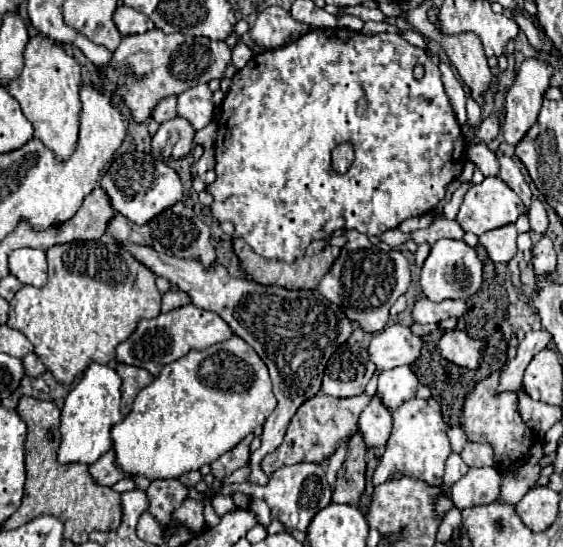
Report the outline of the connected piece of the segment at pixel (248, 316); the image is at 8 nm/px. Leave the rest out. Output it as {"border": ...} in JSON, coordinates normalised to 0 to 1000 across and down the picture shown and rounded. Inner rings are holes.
{"border":[[[233,441],[211,448],[226,455],[247,481],[265,488],[275,503],[300,510],[307,521],[314,521],[318,532],[332,536],[343,558],[393,576],[410,594],[417,612],[435,620],[478,671],[485,718],[496,737],[471,770],[464,817],[449,824],[442,839],[442,879],[474,887],[474,868],[464,861],[464,839],[499,814],[513,766],[524,759],[531,740],[570,715],[570,686],[577,678],[577,667],[595,638],[623,616],[627,590],[563,528],[513,532],[485,521],[460,521],[442,510],[410,506],[389,481],[361,488],[350,473],[318,473],[297,463],[279,463],[261,448],[243,448]]]}

